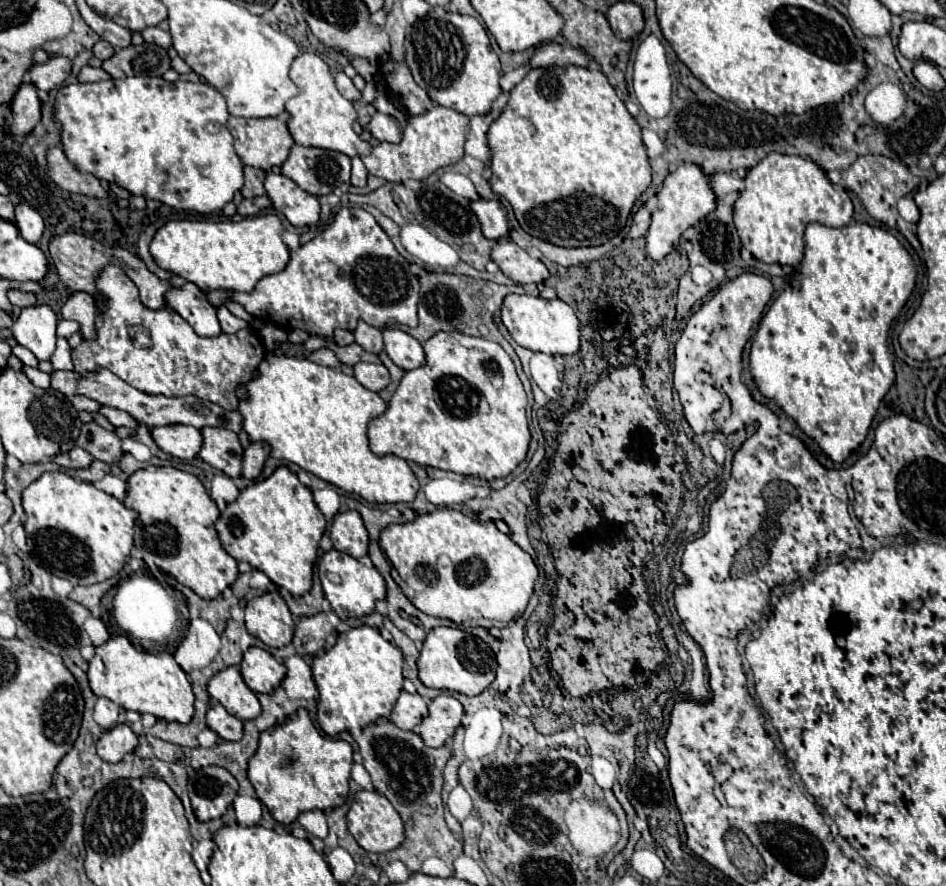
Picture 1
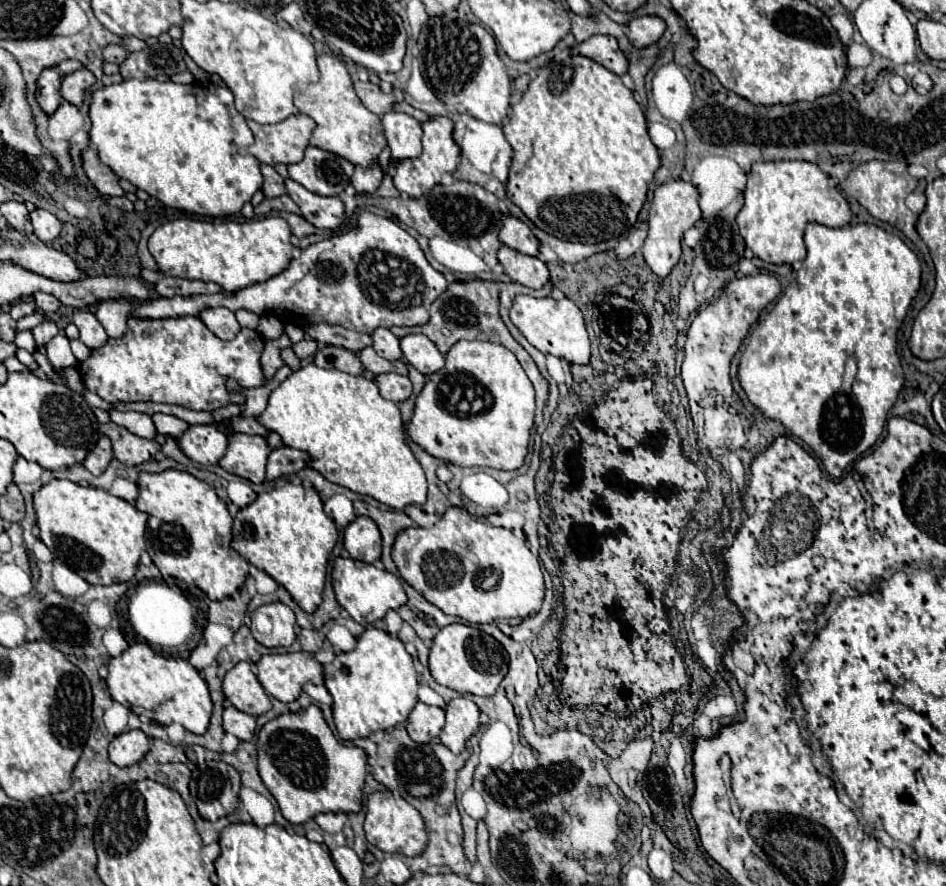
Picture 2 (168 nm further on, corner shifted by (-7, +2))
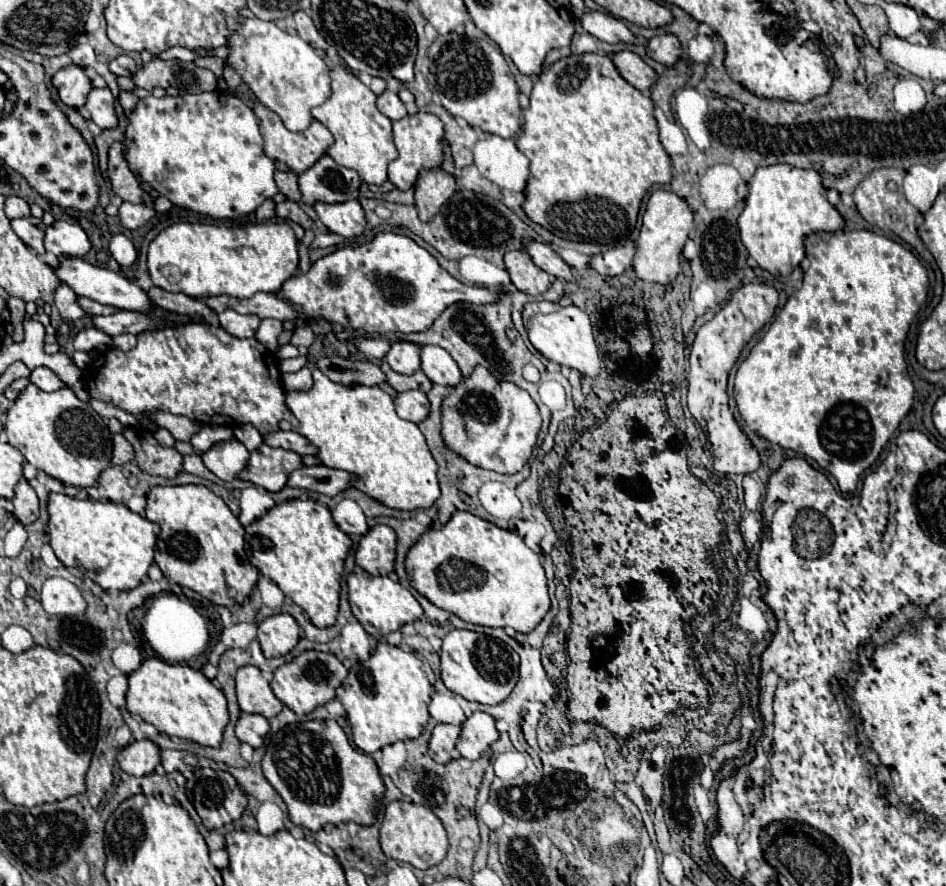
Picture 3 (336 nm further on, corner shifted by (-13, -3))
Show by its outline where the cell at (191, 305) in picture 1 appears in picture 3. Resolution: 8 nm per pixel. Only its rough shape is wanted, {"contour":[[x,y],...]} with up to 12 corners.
{"contour":[[233,309],[217,315],[221,327],[239,339],[253,337],[259,317]]}

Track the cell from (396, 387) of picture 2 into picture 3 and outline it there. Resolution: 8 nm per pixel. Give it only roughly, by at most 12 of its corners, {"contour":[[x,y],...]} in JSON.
{"contour":[[401,391],[397,415],[413,423],[429,413],[423,391]]}

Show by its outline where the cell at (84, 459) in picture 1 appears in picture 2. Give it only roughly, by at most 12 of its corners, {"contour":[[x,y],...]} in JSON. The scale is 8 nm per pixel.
{"contour":[[107,436],[85,458],[91,474],[99,474],[113,458],[113,446]]}

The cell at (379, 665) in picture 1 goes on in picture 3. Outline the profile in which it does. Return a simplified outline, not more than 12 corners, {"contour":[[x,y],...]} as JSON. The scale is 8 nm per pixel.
{"contour":[[379,641],[337,689],[355,745],[419,737],[421,659]]}

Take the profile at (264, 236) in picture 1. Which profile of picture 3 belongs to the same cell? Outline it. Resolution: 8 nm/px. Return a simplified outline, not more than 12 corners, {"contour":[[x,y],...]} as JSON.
{"contour":[[175,223],[157,287],[249,299],[299,267],[287,223]]}

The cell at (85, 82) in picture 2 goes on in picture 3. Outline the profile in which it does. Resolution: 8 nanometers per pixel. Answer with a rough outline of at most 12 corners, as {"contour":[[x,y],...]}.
{"contour":[[93,87],[85,109],[101,127],[115,127],[113,95]]}

